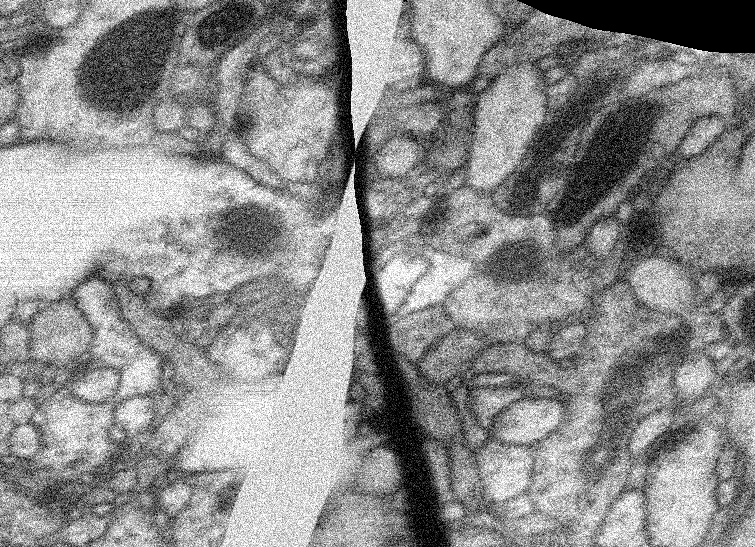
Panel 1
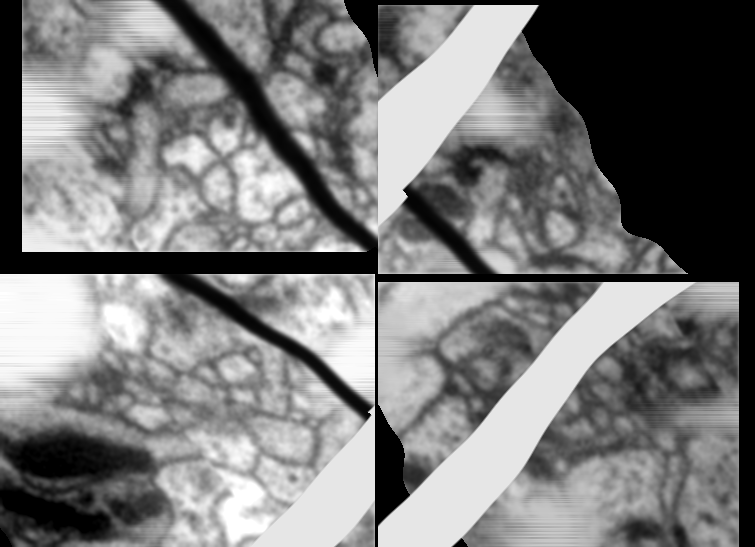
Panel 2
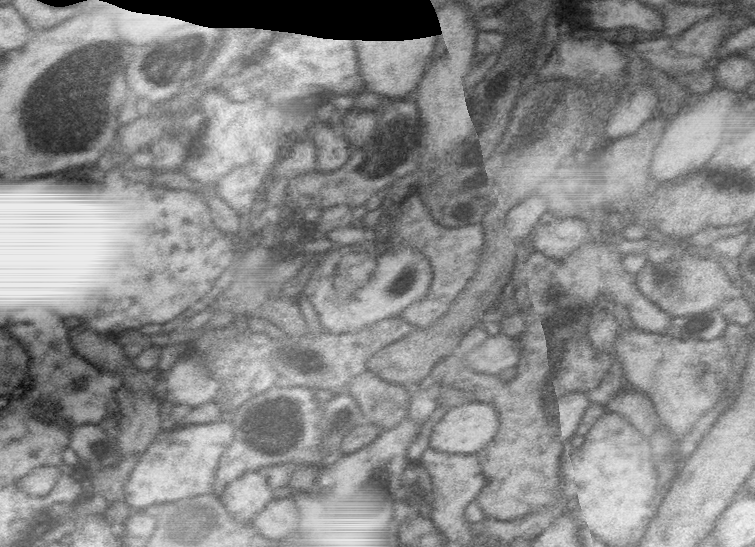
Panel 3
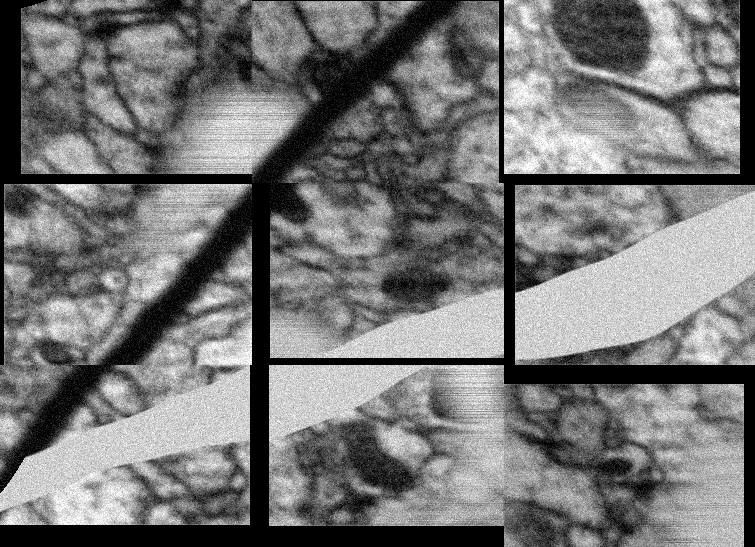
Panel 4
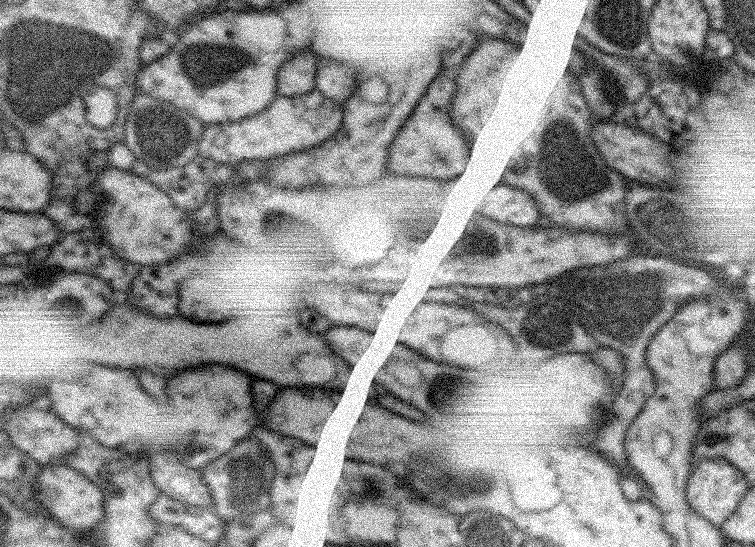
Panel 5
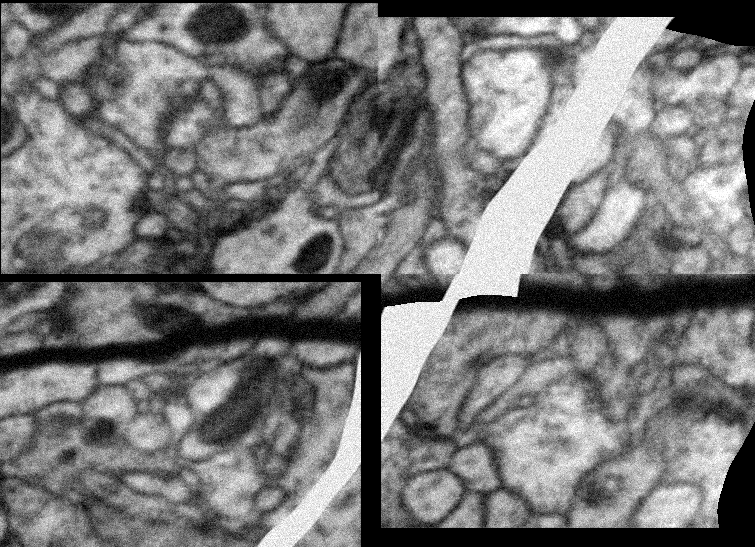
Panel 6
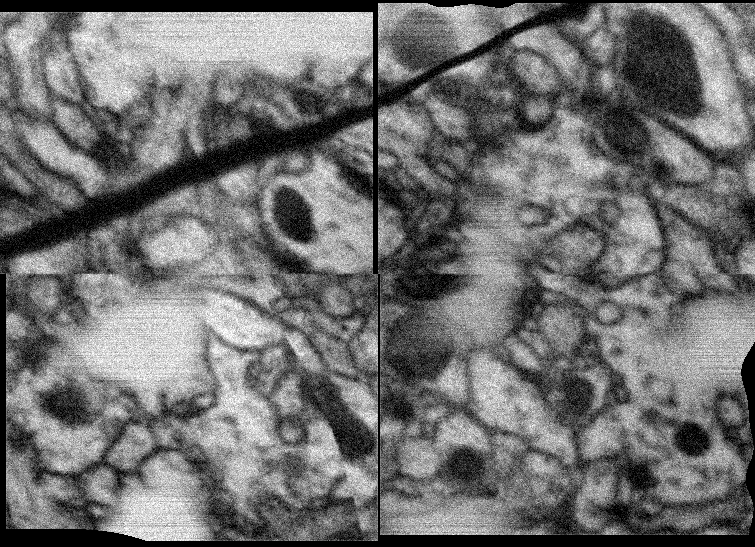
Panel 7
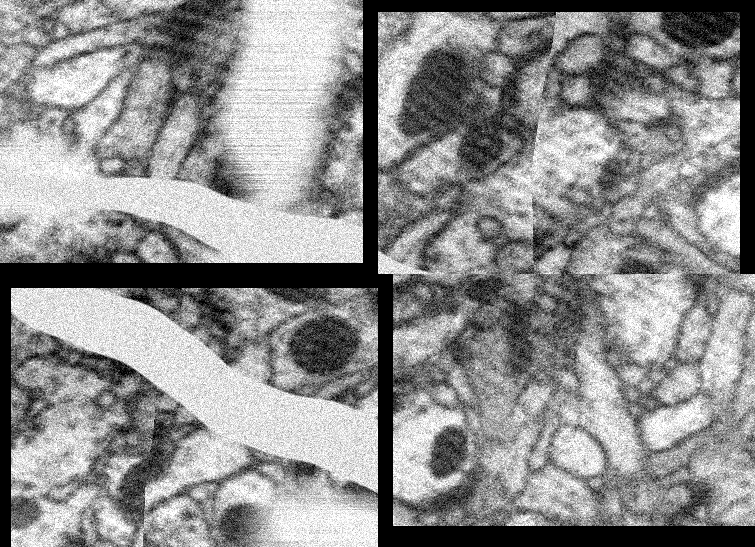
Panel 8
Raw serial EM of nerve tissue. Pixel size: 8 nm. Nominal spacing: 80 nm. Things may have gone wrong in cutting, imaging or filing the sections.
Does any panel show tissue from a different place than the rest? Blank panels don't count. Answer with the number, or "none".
5

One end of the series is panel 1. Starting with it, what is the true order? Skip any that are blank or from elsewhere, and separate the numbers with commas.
1, 2, 3, 4, 6, 7, 8

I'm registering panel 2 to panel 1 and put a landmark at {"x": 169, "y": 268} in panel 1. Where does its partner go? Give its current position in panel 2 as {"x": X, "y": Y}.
{"x": 106, "y": 229}

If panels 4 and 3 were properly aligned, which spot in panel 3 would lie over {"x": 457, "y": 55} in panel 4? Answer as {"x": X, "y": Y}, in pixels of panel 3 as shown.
{"x": 206, "y": 136}

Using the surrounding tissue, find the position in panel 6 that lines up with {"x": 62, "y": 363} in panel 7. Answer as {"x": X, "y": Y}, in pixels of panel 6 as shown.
{"x": 565, "y": 397}

